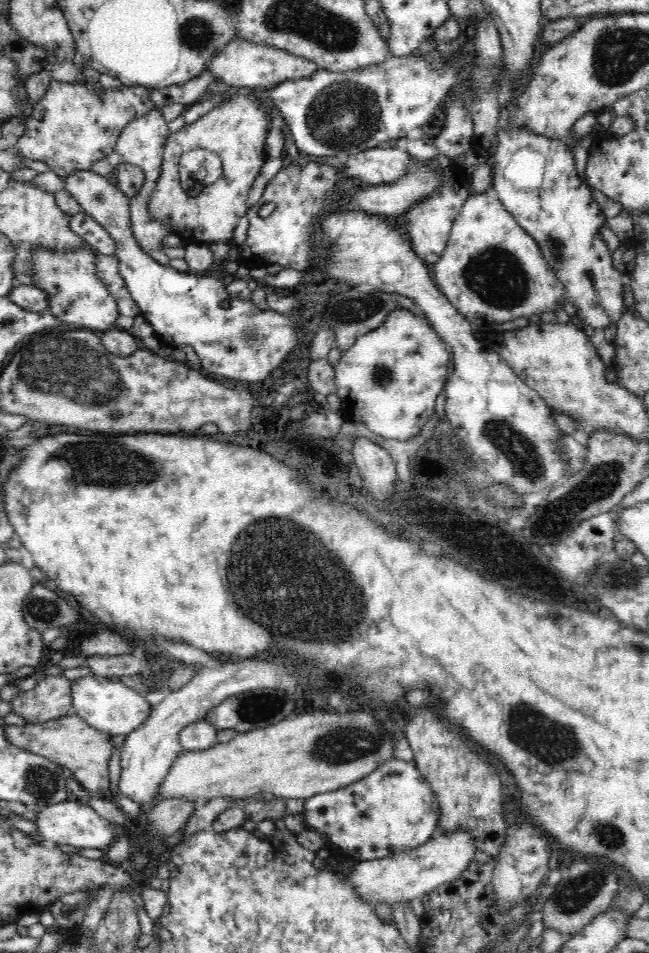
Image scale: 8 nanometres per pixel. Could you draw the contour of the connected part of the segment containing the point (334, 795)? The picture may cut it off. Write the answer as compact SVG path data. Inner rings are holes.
M393 756L368 776L352 784L308 797L304 801L302 813L307 828L327 833L327 842L335 848L335 853L356 861L377 860L418 848L437 834L439 821L438 802L415 763L395 759Z

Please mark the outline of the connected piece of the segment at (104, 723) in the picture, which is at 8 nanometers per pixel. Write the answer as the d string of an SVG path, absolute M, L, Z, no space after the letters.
M91 675L78 677L71 686L72 710L100 732L107 735L130 734L144 724L151 711L150 703L135 690L109 677Z

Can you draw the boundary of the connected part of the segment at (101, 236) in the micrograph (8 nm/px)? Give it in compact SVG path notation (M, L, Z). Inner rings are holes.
M80 212L72 215L69 220L69 227L72 232L75 232L100 254L106 256L116 255L116 241L97 220L86 213Z

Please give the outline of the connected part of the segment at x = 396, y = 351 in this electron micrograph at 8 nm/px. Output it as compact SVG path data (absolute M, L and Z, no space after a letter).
M394 309L379 327L359 336L334 366L336 394L347 419L362 422L369 431L384 438L410 440L418 435L435 412L436 400L447 382L452 359L446 347L424 317L410 310Z

